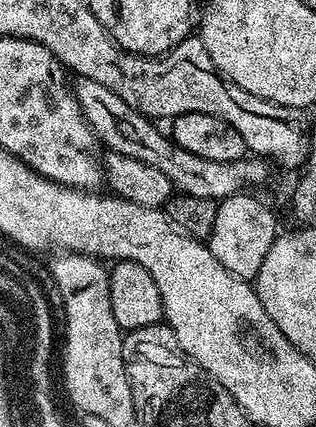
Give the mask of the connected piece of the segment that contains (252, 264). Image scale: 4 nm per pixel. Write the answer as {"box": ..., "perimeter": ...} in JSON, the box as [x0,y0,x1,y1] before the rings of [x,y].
{"box":[205,191,277,282],"perimeter":[[[244,191],[218,202],[217,219],[213,221],[213,231],[205,244],[225,271],[243,281],[254,282],[257,271],[261,271],[261,263],[265,263],[265,255],[269,255],[269,247],[273,247],[277,228],[274,211],[265,202],[251,196],[255,195]]]}

